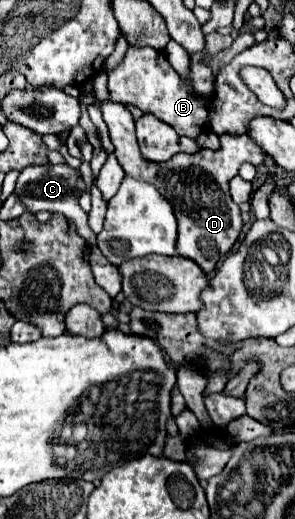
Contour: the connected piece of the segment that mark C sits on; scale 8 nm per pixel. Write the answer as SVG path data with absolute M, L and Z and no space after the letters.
M44 164L44 166L26 166L16 182L16 194L20 196L20 200L26 204L28 212L40 212L40 210L48 210L48 212L62 212L64 216L70 216L70 220L74 220L78 224L78 230L82 232L82 236L86 236L86 242L90 246L96 244L96 234L88 228L86 220L88 214L80 208L78 204L78 196L80 196L80 182L84 182L82 174L78 168L72 168L70 164Z

